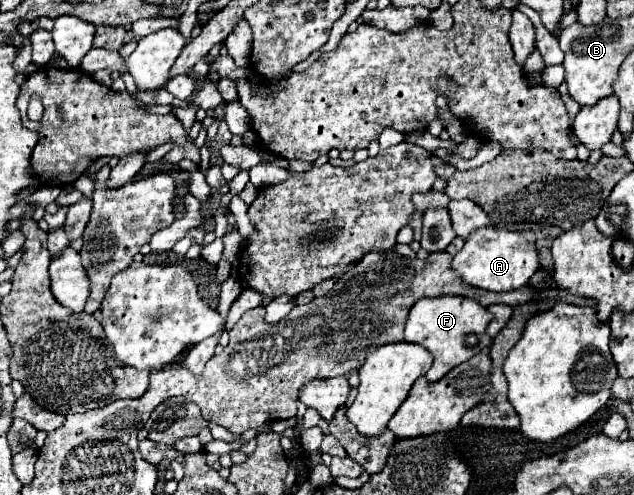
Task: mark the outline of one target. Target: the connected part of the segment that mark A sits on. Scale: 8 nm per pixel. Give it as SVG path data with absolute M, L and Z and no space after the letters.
M482 227L472 231L464 247L454 255L452 269L462 277L464 283L472 287L504 293L528 285L530 277L540 269L540 261L536 247L528 245L528 241L520 237L520 233L498 227Z

